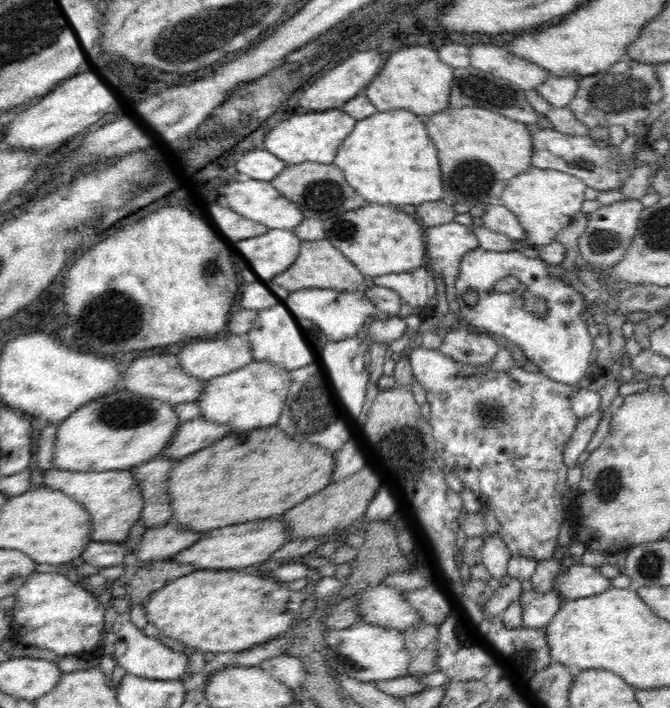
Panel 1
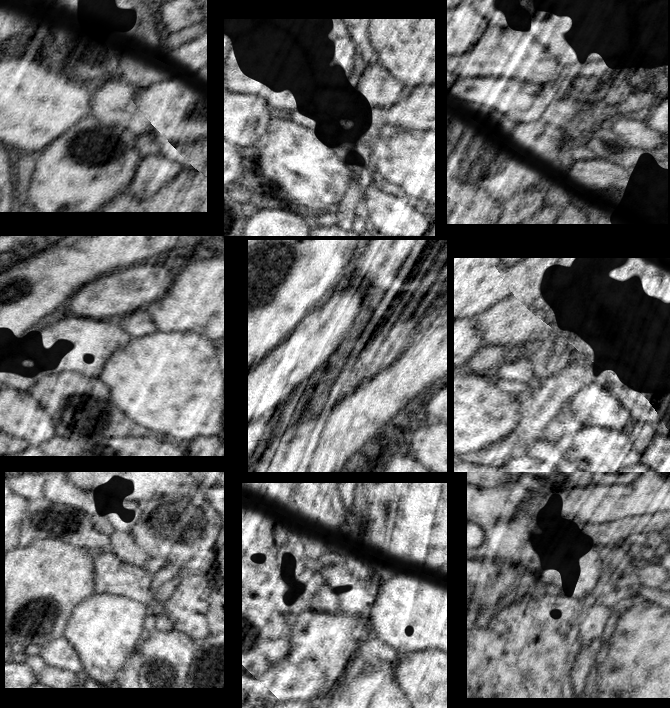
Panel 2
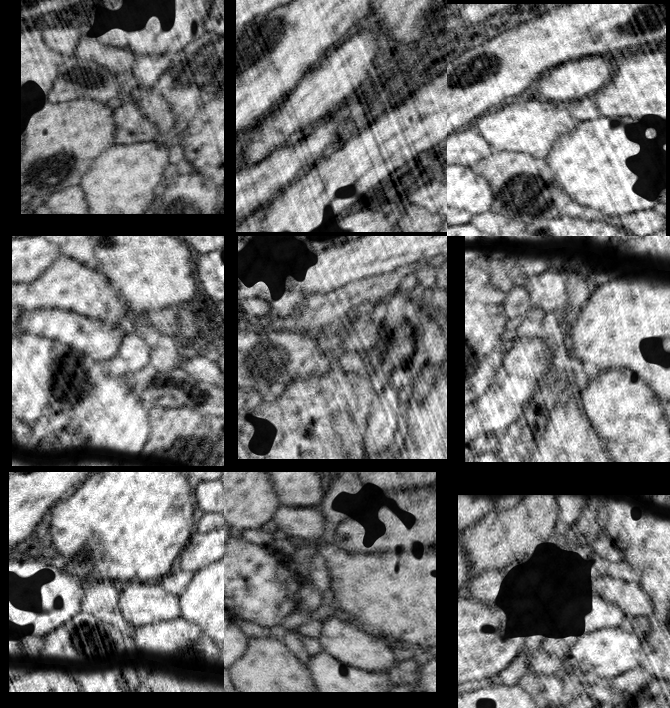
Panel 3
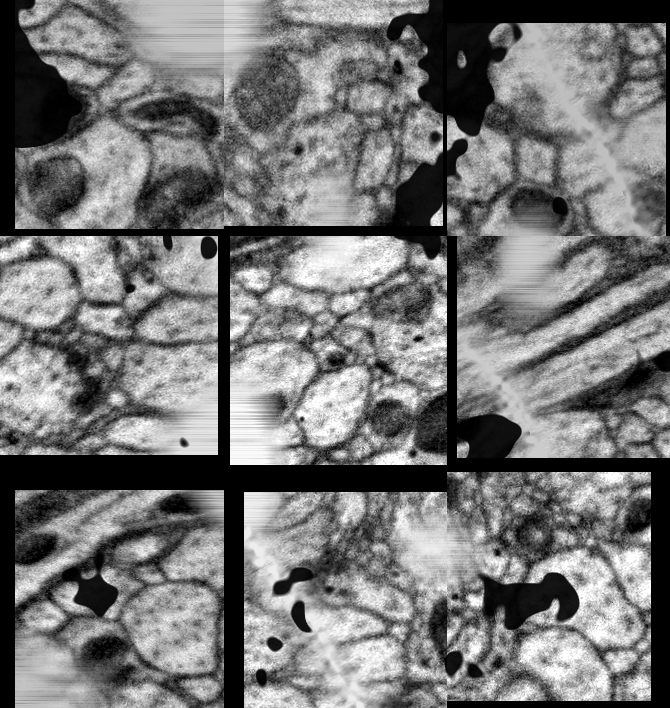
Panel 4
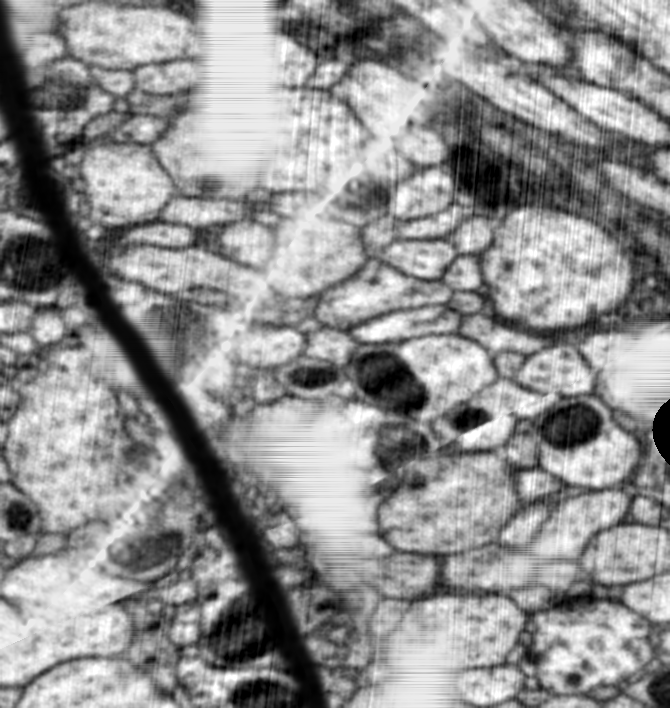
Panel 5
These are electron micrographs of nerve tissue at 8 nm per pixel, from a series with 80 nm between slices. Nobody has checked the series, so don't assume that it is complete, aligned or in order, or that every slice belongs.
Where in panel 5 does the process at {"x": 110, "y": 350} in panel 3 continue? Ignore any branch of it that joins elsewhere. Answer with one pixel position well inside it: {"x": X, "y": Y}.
{"x": 399, "y": 326}

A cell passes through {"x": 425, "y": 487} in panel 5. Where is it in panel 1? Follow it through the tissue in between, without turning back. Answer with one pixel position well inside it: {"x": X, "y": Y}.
{"x": 239, "y": 478}

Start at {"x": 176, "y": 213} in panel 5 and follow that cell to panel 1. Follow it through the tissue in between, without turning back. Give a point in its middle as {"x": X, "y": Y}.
{"x": 498, "y": 218}

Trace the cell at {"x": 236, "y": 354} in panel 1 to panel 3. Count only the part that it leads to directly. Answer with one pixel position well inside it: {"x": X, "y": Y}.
{"x": 138, "y": 606}

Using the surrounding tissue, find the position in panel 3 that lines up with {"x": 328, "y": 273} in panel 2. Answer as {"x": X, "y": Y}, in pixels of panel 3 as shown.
{"x": 322, "y": 39}

